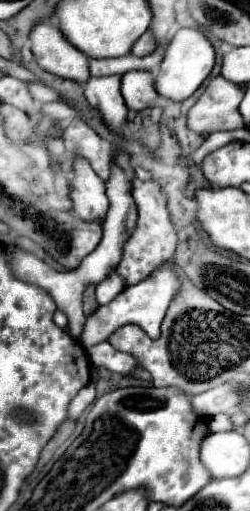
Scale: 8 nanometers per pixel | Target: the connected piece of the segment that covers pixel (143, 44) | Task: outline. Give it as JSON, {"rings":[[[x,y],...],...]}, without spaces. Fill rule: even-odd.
{"rings":[[[147,30],[133,46],[133,54],[135,56],[149,56],[151,52],[155,52],[155,44],[159,44],[159,40],[155,40],[155,34],[151,30]]]}

